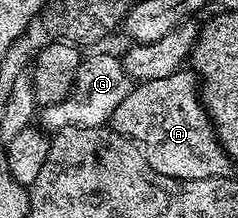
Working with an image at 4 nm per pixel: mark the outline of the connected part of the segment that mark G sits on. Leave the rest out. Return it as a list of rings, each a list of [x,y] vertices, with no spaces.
[[[91,54],[82,59],[77,68],[77,76],[69,96],[57,104],[42,107],[37,114],[37,122],[44,131],[54,132],[70,126],[93,128],[108,125],[117,112],[117,104],[129,96],[133,80],[125,72],[122,61],[111,54]]]

